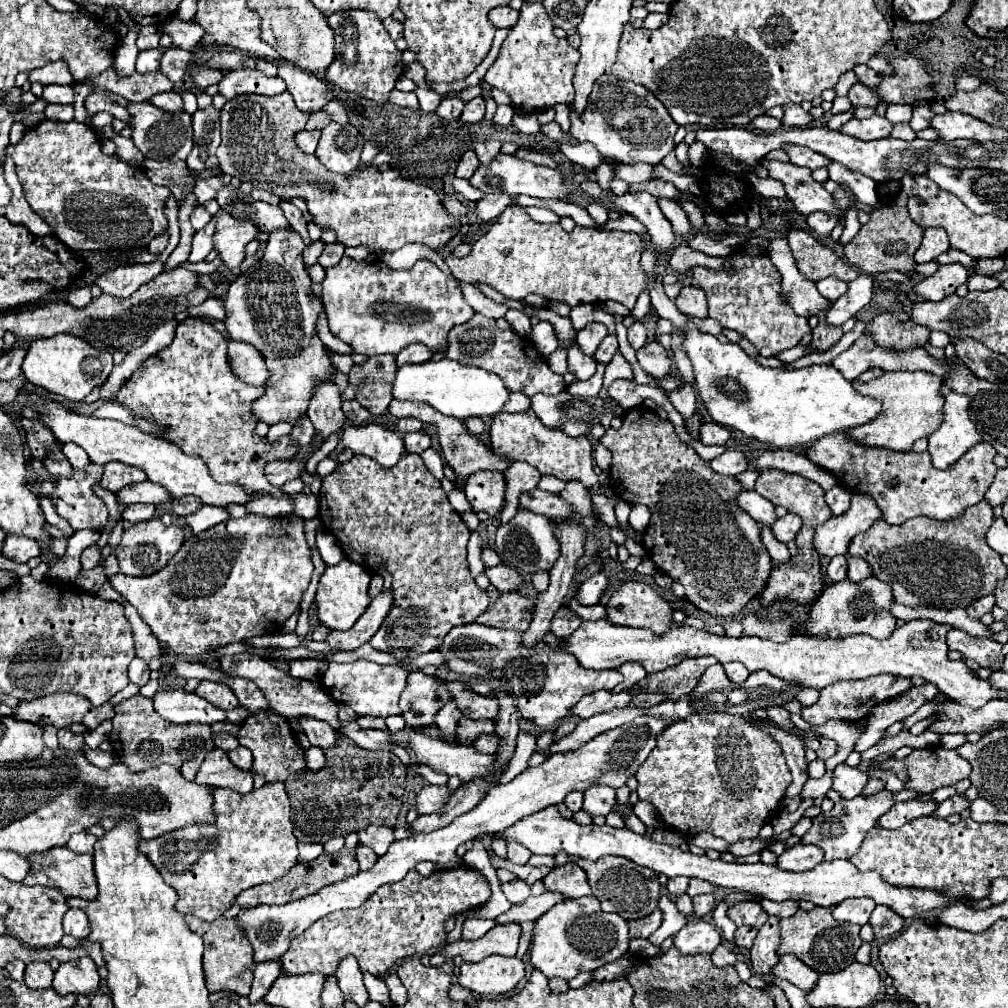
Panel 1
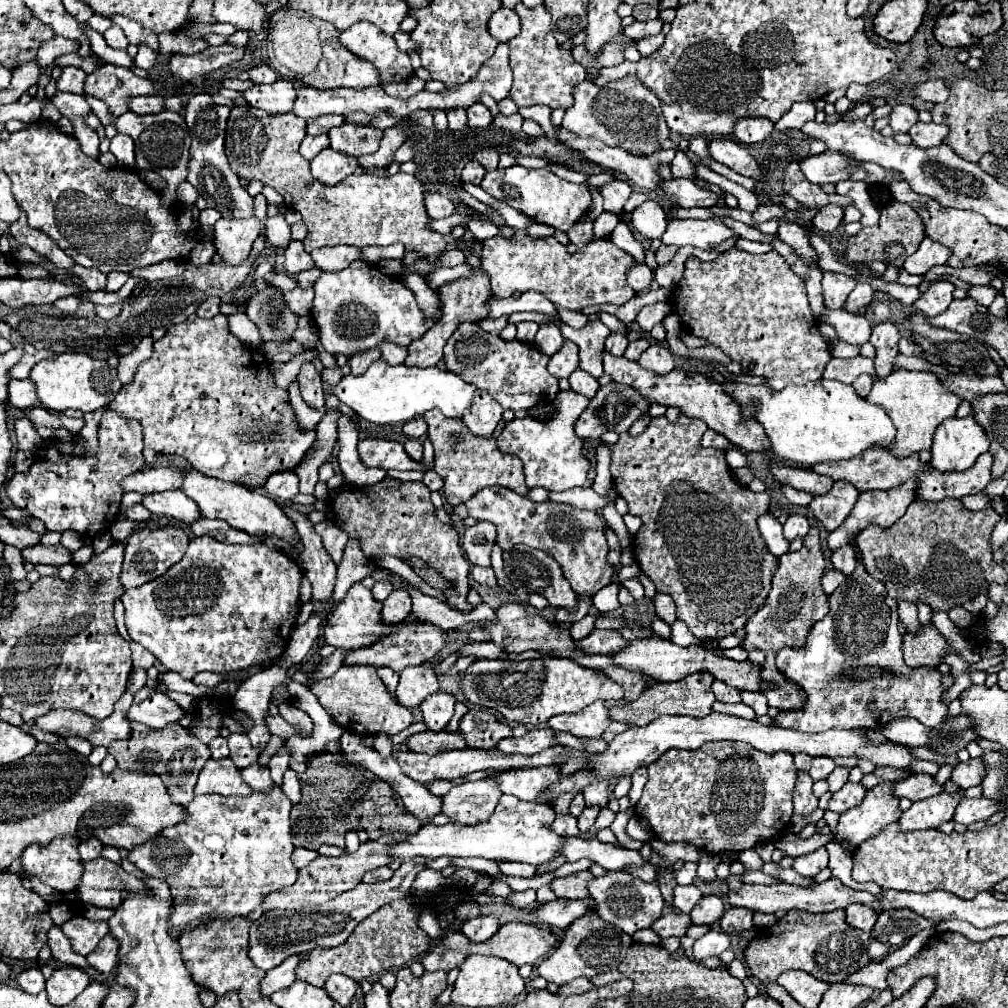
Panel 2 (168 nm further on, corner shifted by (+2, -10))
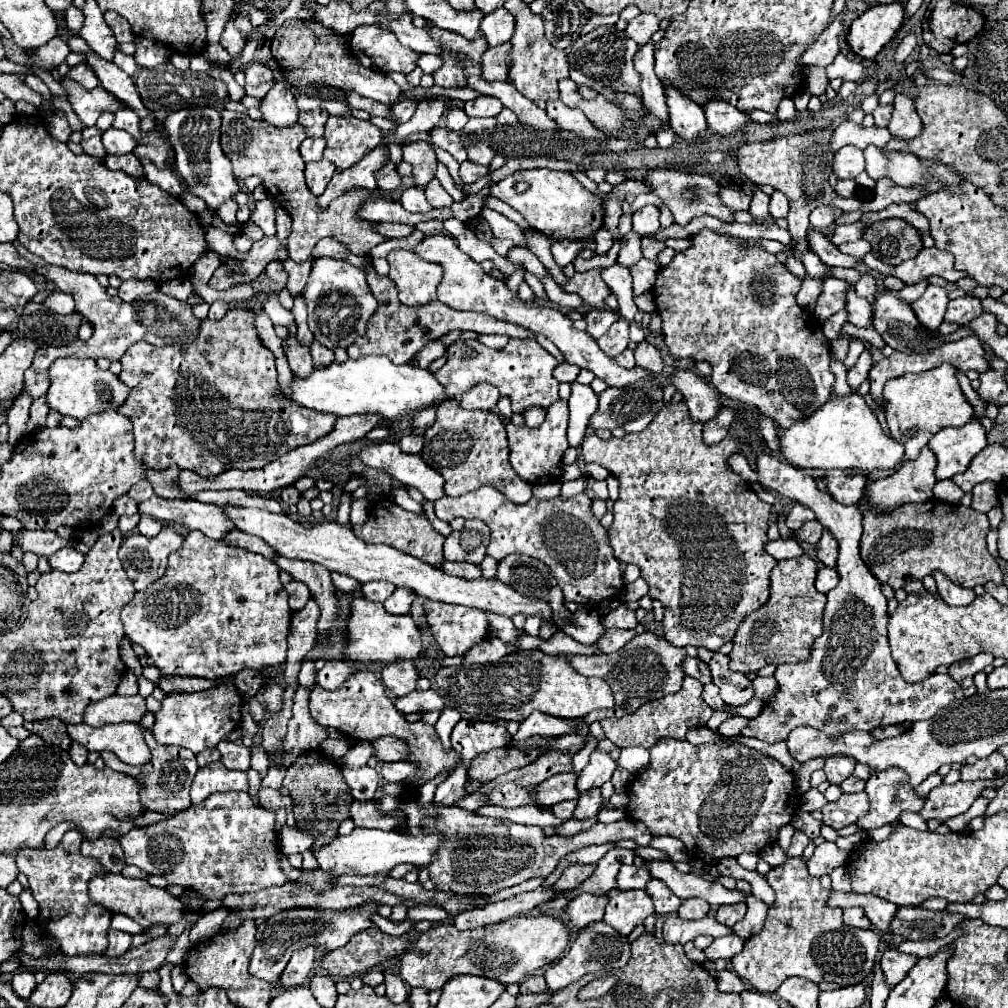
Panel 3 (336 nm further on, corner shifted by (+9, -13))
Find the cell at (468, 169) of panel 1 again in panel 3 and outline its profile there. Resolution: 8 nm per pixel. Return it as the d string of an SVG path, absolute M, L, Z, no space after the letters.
M462 162L460 164L460 178L464 184L474 184L480 176L488 174L488 166L480 166L480 164L474 164L474 162Z

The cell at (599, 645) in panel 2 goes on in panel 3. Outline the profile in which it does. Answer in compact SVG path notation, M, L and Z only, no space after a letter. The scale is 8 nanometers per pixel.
M604 630L604 634L600 636L600 640L594 644L598 648L598 652L614 652L618 648L622 648L628 640L632 640L636 636L636 630Z

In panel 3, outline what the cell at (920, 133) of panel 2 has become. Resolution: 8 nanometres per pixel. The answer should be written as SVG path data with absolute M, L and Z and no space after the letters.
M896 94L894 112L892 112L892 120L888 124L888 130L892 132L892 136L902 138L902 140L912 140L922 134L922 130L924 130L922 120L914 112L914 104L912 104L910 96Z

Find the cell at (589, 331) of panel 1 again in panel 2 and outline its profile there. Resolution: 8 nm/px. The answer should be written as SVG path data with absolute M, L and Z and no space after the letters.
M599 319L589 321L581 329L573 329L563 323L557 323L557 327L561 327L561 333L565 339L579 345L579 359L581 359L579 367L583 371L587 371L589 375L593 375L595 379L599 379L603 375L601 355L603 355L603 343L605 343L607 335L611 333L609 327L603 325Z

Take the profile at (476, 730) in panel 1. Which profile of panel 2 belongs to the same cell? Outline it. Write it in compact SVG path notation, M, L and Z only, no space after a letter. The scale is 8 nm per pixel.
M425 731L425 733L417 733L411 735L407 739L407 749L415 751L415 753L429 753L429 755L437 755L443 751L451 751L451 749L467 749L467 743L463 739L461 733L445 733L445 731Z

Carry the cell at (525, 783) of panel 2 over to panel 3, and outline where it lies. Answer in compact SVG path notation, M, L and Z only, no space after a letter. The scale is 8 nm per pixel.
M572 772L554 774L554 776L546 778L544 782L536 784L532 788L532 794L536 794L538 806L554 806L562 800L574 800L574 798L578 798L576 776Z

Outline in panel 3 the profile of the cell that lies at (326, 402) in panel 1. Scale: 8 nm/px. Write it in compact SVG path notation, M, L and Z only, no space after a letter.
M288 334L286 338L288 348L286 348L286 358L290 364L290 370L296 378L308 378L312 374L312 356L310 356L310 348L302 346L296 342L296 338L292 334Z

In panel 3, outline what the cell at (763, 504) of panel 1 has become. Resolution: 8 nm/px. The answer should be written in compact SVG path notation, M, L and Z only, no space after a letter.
M768 540L766 552L776 560L786 560L786 558L800 556L804 550L796 540Z

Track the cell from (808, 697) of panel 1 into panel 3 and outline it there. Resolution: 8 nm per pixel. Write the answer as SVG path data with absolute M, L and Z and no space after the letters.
M757 676L752 680L752 688L754 688L754 698L762 700L764 704L768 704L768 702L770 702L770 698L776 694L779 687L774 676Z

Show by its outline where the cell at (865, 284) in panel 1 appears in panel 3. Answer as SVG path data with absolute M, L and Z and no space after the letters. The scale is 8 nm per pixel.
M864 274L864 276L858 280L858 284L856 284L856 296L858 296L858 298L868 298L868 300L872 300L872 298L874 298L874 292L876 292L876 280L874 280L872 276Z

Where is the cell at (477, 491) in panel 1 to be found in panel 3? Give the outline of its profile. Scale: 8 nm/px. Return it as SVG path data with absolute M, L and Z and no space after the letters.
M492 486L474 490L470 494L464 494L462 498L450 498L444 496L440 500L434 502L434 510L436 516L444 522L450 522L458 516L462 518L478 518L482 522L486 522L490 526L490 530L494 532L492 536L492 546L488 546L488 556L502 560L508 554L528 554L540 562L544 562L550 572L554 574L554 578L558 580L558 586L564 592L564 598L568 602L578 602L580 606L596 606L598 602L602 602L604 598L616 598L620 596L624 584L622 584L622 566L620 562L614 558L612 550L610 550L610 540L608 540L608 532L600 526L600 522L594 518L592 514L592 500L588 494L578 494L578 498L552 498L552 500L536 500L532 498L526 504L514 504L510 502L502 492L494 490Z

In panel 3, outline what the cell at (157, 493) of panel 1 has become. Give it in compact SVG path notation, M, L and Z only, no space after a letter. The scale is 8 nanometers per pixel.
M152 496L150 500L140 502L138 508L140 508L140 514L158 518L160 522L166 522L166 524L182 524L188 530L200 530L214 540L220 540L226 532L234 528L230 526L230 522L226 522L226 516L218 506L204 504L190 498L166 500L166 498Z

